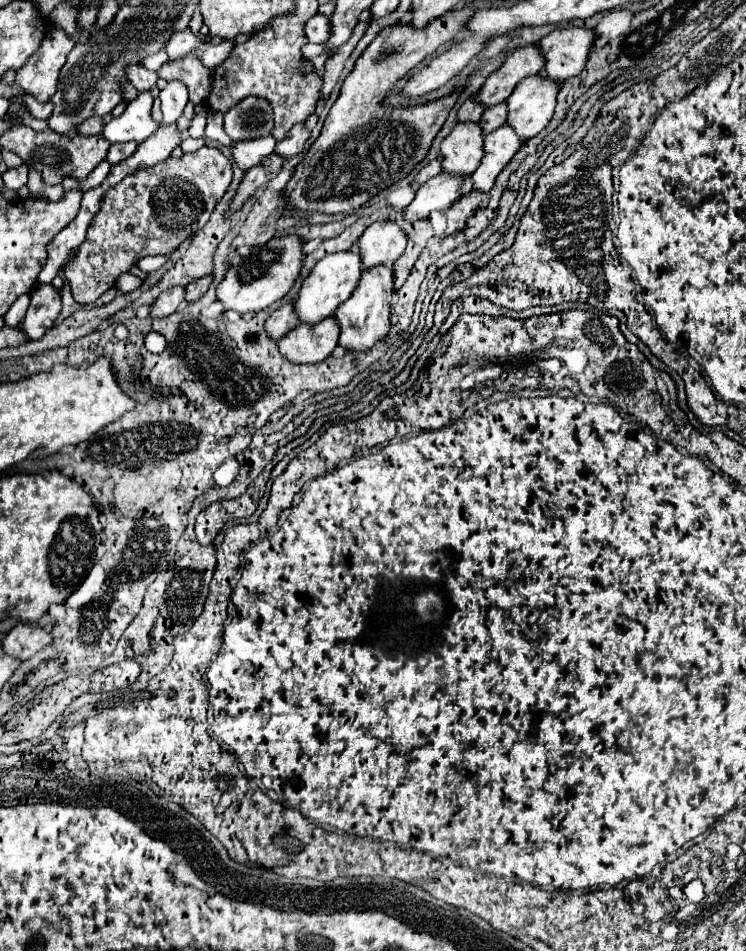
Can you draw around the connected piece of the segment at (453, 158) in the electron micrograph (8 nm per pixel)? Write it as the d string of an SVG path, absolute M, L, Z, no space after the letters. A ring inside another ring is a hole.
M460 122L442 142L444 172L470 176L484 156L484 134L478 122Z

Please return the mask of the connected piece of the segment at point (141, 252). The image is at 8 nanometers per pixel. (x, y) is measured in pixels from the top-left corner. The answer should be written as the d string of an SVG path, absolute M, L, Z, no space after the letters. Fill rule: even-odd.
M204 146L182 158L168 158L162 164L134 172L120 184L108 188L88 228L88 240L80 256L64 270L74 300L92 304L116 284L120 274L128 272L144 256L172 254L184 240L192 238L208 224L230 180L230 160L220 150Z

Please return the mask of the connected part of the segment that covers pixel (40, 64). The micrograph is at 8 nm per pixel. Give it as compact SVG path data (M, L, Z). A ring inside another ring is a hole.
M52 28L44 36L40 52L36 52L36 56L32 56L32 60L28 60L20 72L16 72L16 84L38 102L50 102L58 88L62 64L66 62L66 56L72 48L72 40L68 40L64 32Z

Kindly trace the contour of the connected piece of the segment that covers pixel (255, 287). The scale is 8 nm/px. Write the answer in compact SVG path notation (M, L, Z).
M288 234L282 238L272 238L264 246L256 246L248 256L240 258L234 262L226 278L220 282L216 296L224 304L226 310L234 310L238 314L248 314L248 312L260 312L280 298L288 294L288 290L294 286L296 278L300 276L300 268L304 262L304 252L302 252L304 240L300 236Z

